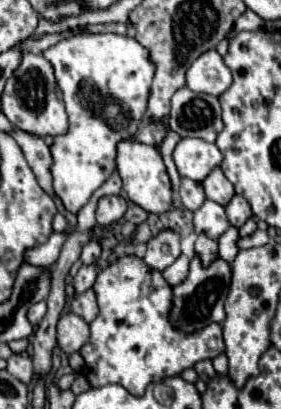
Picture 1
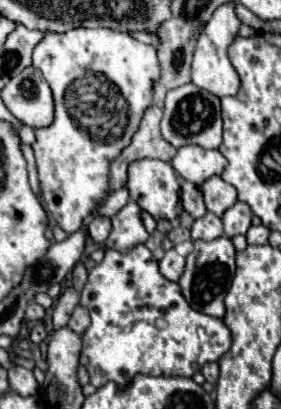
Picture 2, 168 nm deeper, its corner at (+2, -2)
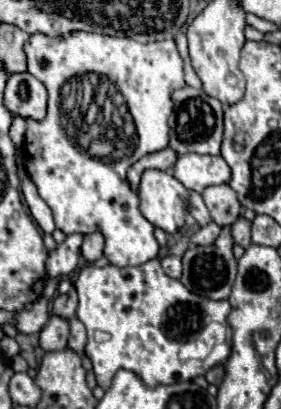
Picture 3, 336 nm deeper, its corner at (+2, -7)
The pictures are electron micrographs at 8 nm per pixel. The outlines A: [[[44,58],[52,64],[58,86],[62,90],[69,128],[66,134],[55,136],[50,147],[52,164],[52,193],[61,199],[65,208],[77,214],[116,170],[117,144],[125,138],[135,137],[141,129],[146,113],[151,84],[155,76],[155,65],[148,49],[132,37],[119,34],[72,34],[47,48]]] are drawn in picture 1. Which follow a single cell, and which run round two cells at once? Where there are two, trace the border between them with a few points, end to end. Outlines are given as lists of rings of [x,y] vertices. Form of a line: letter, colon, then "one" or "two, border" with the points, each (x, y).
A: one

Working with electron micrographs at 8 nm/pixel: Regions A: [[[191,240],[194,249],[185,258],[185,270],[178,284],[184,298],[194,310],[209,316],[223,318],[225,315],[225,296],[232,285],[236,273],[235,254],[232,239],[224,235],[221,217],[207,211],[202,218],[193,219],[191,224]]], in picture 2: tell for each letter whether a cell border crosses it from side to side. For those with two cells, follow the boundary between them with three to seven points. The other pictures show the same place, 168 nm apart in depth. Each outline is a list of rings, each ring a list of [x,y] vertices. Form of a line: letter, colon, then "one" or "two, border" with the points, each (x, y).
A: two, border (223, 235), (214, 239), (196, 239), (194, 241)

